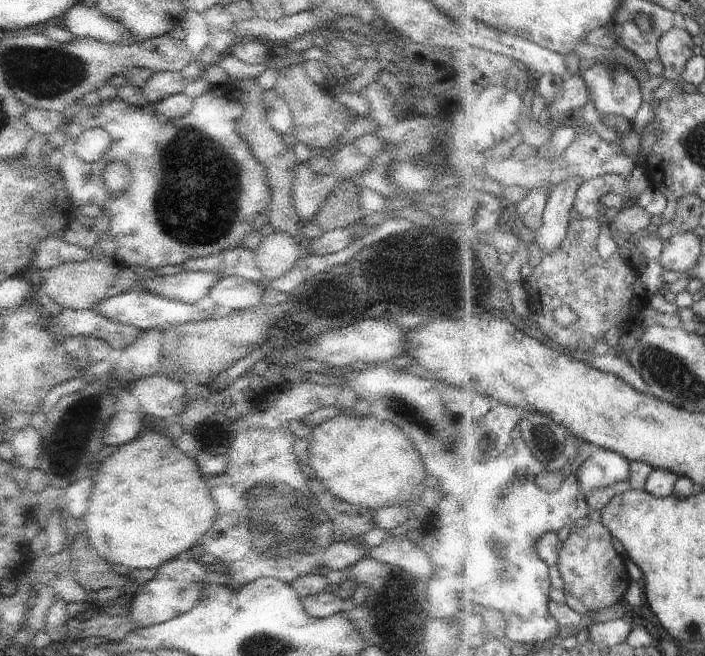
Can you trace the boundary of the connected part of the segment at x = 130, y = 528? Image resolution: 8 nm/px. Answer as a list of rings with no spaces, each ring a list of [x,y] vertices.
[[[144,429],[141,436],[115,448],[114,454],[98,466],[88,512],[83,518],[84,527],[87,527],[84,532],[90,544],[112,566],[124,564],[131,570],[158,569],[168,560],[178,558],[192,546],[200,544],[218,518],[219,508],[205,477],[197,460],[179,450],[176,441],[165,433]]]

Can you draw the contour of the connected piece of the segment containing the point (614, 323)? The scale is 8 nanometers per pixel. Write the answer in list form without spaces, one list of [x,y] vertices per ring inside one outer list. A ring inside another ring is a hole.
[[[606,215],[600,218],[581,217],[572,219],[568,238],[564,240],[564,244],[552,254],[543,255],[541,263],[539,263],[527,280],[531,288],[534,288],[532,294],[532,308],[534,313],[532,320],[535,320],[543,334],[551,338],[554,342],[569,346],[574,350],[591,352],[598,342],[602,342],[606,338],[606,332],[612,328],[618,328],[620,324],[624,324],[630,316],[632,316],[632,304],[636,298],[636,282],[640,280],[640,274],[634,266],[630,266],[631,261],[621,255],[613,255],[610,259],[603,259],[598,250],[598,238],[602,234],[604,224],[608,223]],[[562,306],[570,306],[577,314],[579,319],[572,325],[562,326],[556,320],[556,310]]]

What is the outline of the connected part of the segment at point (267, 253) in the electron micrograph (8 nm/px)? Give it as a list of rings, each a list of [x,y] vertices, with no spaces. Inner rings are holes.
[[[274,231],[270,236],[263,237],[260,246],[254,251],[254,256],[263,276],[273,281],[281,275],[290,274],[303,253],[294,236]]]

